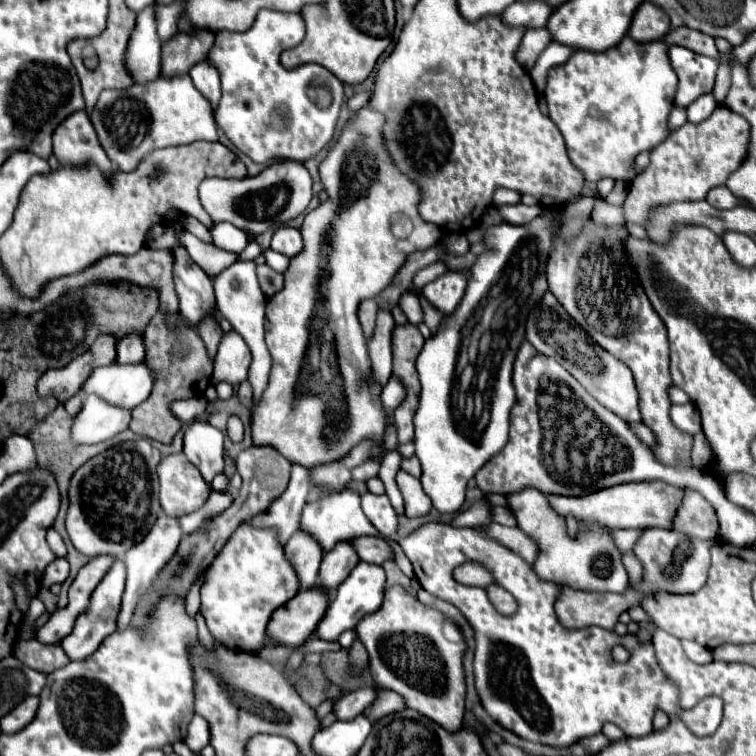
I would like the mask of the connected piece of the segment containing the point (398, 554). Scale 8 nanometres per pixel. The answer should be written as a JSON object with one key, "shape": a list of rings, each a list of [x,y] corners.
{"shape":[[[385,538],[389,544],[391,544],[395,552],[395,562],[399,566],[400,570],[410,579],[414,577],[414,570],[410,560],[405,556],[402,548],[395,542]]]}

